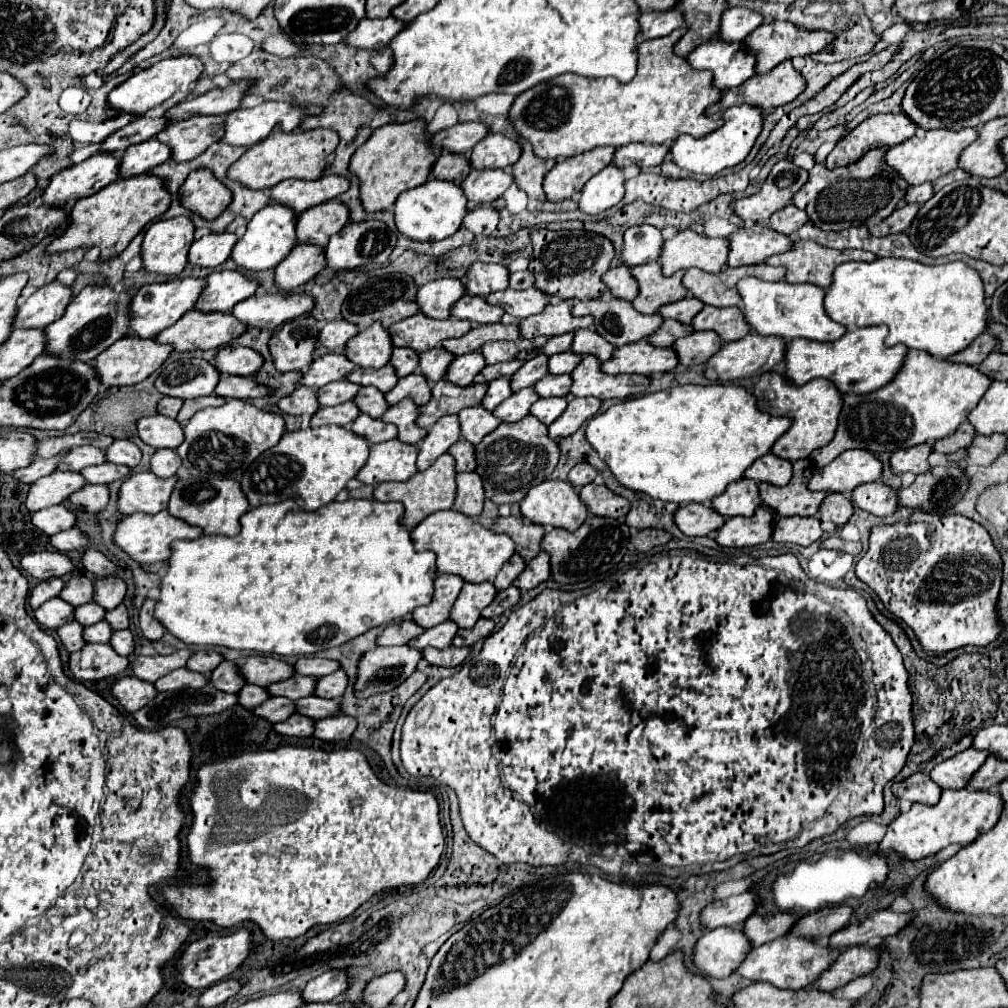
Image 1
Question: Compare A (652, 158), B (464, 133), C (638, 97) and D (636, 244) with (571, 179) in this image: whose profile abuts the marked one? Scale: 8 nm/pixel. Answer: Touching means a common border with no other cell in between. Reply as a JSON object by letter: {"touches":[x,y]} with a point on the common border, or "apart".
{"A":{"touches":[612,155]},"B":"apart","C":{"touches":[586,151]},"D":"apart"}

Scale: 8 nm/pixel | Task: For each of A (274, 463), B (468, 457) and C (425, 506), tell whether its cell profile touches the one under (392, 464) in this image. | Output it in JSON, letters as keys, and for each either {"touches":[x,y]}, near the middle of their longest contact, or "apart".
{"A":{"touches":[365,462]},"B":"apart","C":{"touches":[397,481]}}

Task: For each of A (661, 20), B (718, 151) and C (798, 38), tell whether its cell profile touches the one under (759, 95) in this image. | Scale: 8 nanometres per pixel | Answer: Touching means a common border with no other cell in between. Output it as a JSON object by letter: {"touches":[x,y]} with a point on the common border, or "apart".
{"A":"apart","B":{"touches":[753,106]},"C":{"touches":[774,67]}}

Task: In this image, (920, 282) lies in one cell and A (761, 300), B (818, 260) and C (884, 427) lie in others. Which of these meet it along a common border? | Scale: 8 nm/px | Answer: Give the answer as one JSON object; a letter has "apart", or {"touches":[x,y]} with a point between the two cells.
{"A":{"touches":[828,314]},"B":{"touches":[847,262]},"C":{"touches":[929,353]}}

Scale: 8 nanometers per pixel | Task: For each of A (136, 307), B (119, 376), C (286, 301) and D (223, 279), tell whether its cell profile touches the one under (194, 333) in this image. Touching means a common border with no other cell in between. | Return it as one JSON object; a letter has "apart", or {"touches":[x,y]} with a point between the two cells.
{"A":{"touches":[174,323]},"B":{"touches":[164,343]},"C":{"touches":[238,320]},"D":{"touches":[211,312]}}

